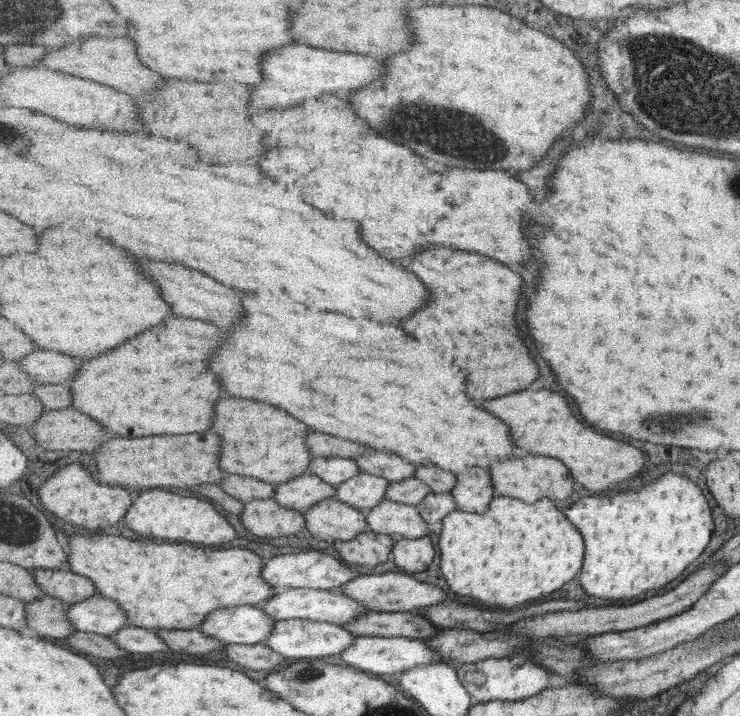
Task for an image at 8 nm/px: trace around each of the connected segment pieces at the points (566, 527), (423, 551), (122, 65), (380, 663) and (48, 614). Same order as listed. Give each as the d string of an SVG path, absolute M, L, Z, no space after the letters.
M495 496L486 513L456 510L442 521L439 537L440 568L455 594L471 596L485 605L520 608L529 600L545 598L579 576L586 558L583 533L549 498L529 504L513 497Z
M423 536L419 539L397 540L393 550L394 564L401 570L411 572L423 572L433 562L437 550L431 536Z
M93 36L93 38L75 40L71 46L51 50L43 58L41 64L49 66L53 70L63 70L63 72L71 72L75 76L83 76L85 80L95 80L95 82L101 82L107 86L115 86L121 90L133 90L133 92L143 92L149 86L155 88L157 82L163 80L157 72L145 68L145 64L139 62L137 52L135 52L135 44L127 38Z
M357 636L356 643L347 648L345 652L341 652L339 658L349 664L349 667L355 667L357 670L369 672L375 676L399 674L399 672L407 672L415 668L444 663L441 653L437 649L433 649L429 643L425 643L422 639L410 639L407 637Z
M46 595L42 600L27 604L28 627L51 640L67 639L78 631L70 622L68 611L69 603L57 597Z

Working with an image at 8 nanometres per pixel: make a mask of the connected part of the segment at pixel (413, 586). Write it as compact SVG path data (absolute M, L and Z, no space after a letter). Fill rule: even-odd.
M368 572L355 578L350 583L345 584L341 589L345 595L349 595L354 600L361 602L369 611L397 613L397 612L414 612L421 609L429 609L430 606L439 606L448 602L447 594L439 586L425 584L411 574L388 573L369 574Z

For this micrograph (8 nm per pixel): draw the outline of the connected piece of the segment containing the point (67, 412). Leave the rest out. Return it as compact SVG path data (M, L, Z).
M74 407L45 411L45 415L29 425L28 430L33 434L34 440L41 442L41 446L47 450L82 452L95 450L105 442L105 428Z

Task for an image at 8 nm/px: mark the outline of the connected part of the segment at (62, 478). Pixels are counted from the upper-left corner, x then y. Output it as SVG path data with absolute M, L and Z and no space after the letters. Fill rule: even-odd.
M71 464L63 470L59 470L53 478L49 478L41 490L38 490L41 503L47 506L49 512L57 514L57 518L71 522L74 526L97 530L97 528L107 528L115 526L119 520L125 518L127 510L133 504L133 498L123 487L103 486L93 480L93 474L85 470L81 464Z

